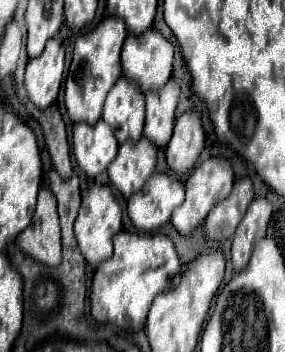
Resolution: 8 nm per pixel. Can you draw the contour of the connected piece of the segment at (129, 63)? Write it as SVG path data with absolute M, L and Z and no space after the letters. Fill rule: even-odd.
M154 29L142 37L128 35L122 47L122 73L126 79L136 81L142 93L162 89L172 77L172 45Z

